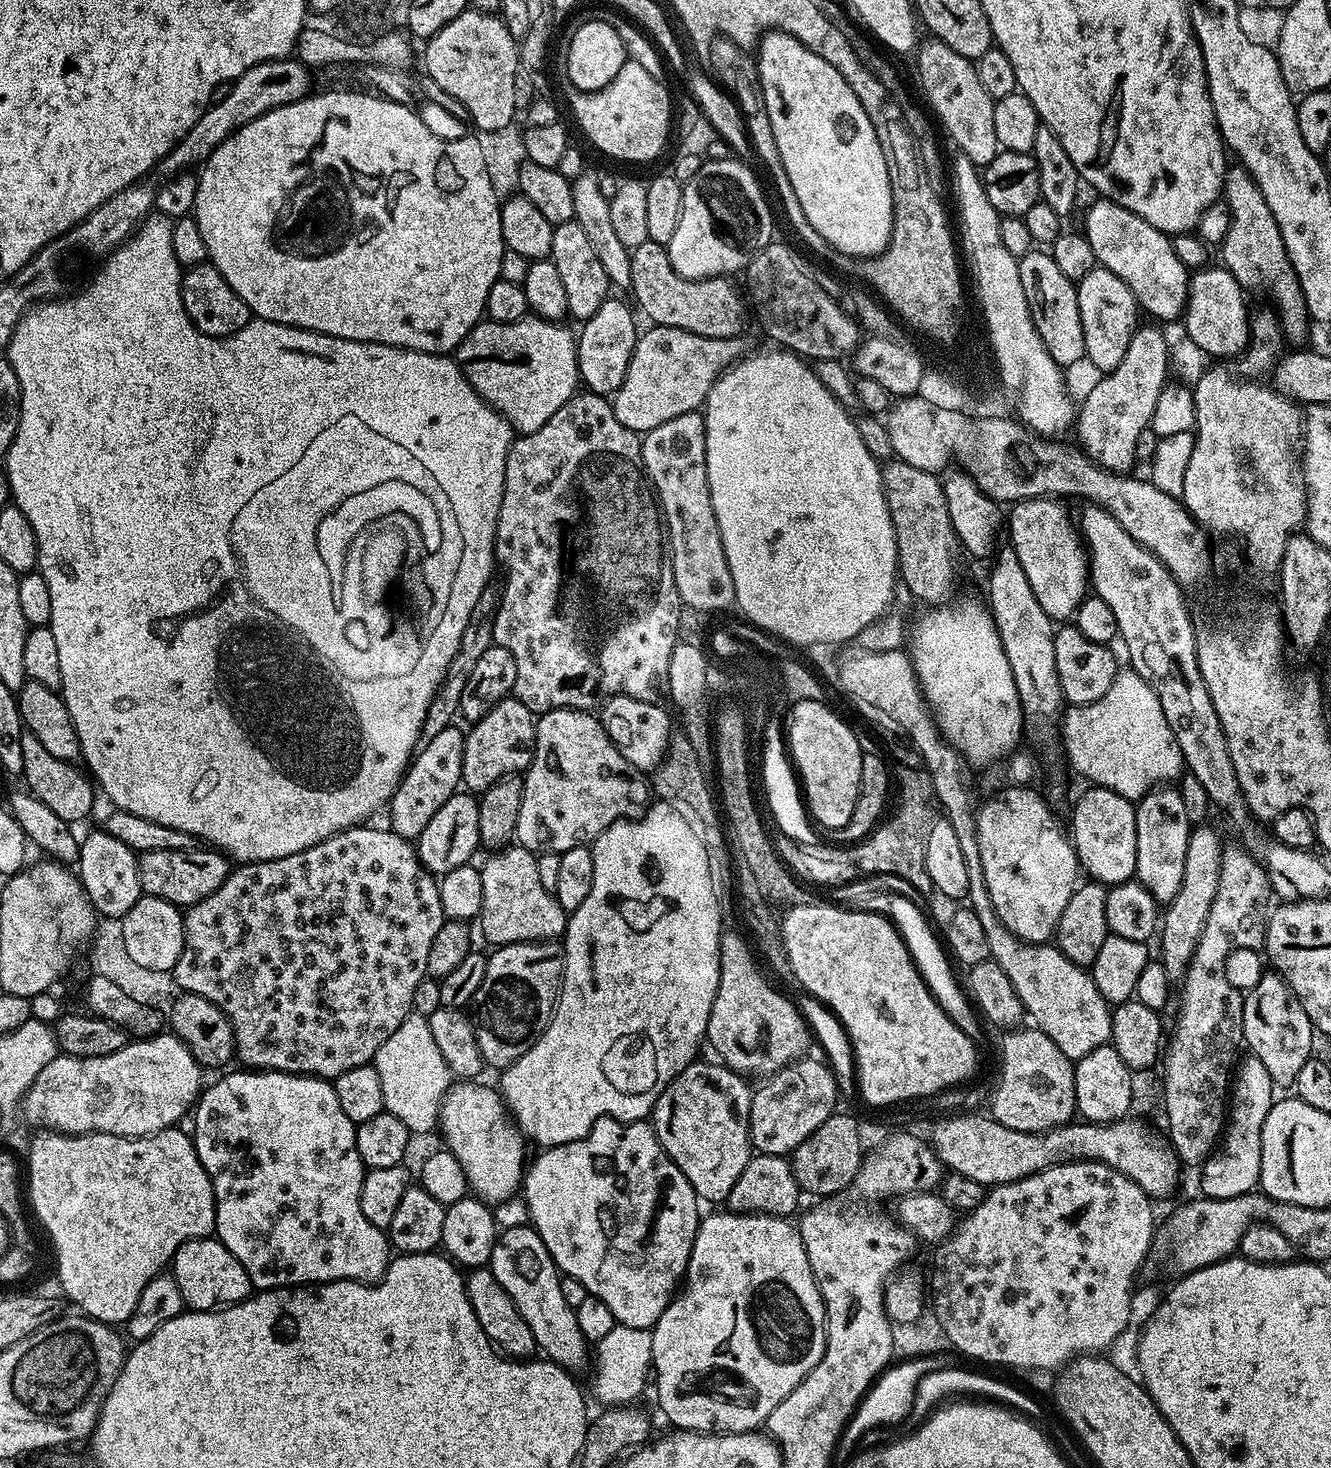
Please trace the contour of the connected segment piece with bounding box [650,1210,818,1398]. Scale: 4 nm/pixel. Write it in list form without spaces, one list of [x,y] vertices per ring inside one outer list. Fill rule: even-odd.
[[[727,1210],[717,1211],[716,1214],[720,1220],[711,1220],[708,1215],[705,1215],[704,1219],[708,1221],[708,1224],[705,1224],[702,1219],[700,1221],[704,1232],[699,1229],[696,1231],[700,1235],[700,1244],[693,1242],[692,1249],[696,1252],[696,1256],[690,1254],[688,1263],[692,1267],[692,1284],[682,1284],[684,1300],[680,1299],[680,1304],[669,1304],[650,1332],[652,1335],[651,1371],[654,1373],[654,1380],[656,1376],[655,1395],[658,1398],[666,1398],[668,1392],[674,1392],[680,1386],[680,1382],[688,1376],[688,1372],[698,1370],[698,1356],[706,1356],[706,1360],[708,1356],[712,1358],[712,1352],[716,1352],[720,1344],[726,1342],[726,1338],[730,1338],[730,1334],[734,1336],[736,1330],[764,1330],[764,1328],[736,1328],[736,1324],[758,1324],[758,1318],[756,1322],[750,1322],[746,1306],[752,1296],[752,1290],[758,1288],[762,1282],[780,1278],[792,1284],[794,1292],[802,1296],[800,1300],[812,1316],[818,1308],[814,1306],[816,1298],[810,1296],[816,1284],[814,1274],[811,1272],[810,1261],[806,1256],[806,1246],[803,1245],[800,1237],[799,1227],[795,1223],[778,1216],[769,1216],[766,1220],[732,1220],[735,1213]],[[762,1255],[768,1258],[754,1259]]]

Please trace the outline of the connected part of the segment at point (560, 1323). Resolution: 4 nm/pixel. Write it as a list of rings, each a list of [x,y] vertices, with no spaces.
[[[532,1227],[508,1228],[505,1232],[503,1229],[499,1233],[496,1247],[492,1249],[490,1267],[494,1278],[498,1278],[502,1290],[506,1290],[506,1294],[510,1294],[510,1298],[517,1310],[522,1314],[522,1318],[526,1318],[526,1326],[530,1326],[530,1330],[534,1334],[537,1349],[543,1352],[544,1348],[545,1354],[543,1353],[543,1355],[551,1363],[558,1364],[565,1370],[571,1370],[571,1368],[580,1367],[584,1359],[589,1359],[590,1348],[578,1326],[578,1318],[574,1313],[574,1309],[566,1302],[566,1298],[562,1298],[561,1273]]]

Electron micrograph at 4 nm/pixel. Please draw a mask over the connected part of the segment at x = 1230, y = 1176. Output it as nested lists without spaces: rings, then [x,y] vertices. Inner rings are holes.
[[[1248,1054],[1239,1061],[1234,1083],[1230,1088],[1230,1107],[1226,1112],[1226,1127],[1218,1150],[1204,1161],[1200,1188],[1210,1200],[1238,1198],[1253,1191],[1260,1182],[1262,1162],[1262,1126],[1274,1103],[1274,1085],[1266,1066],[1257,1056]],[[1244,1060],[1244,1061],[1243,1061]],[[1240,1072],[1240,1073],[1239,1073]],[[1224,1144],[1224,1145],[1223,1145]]]

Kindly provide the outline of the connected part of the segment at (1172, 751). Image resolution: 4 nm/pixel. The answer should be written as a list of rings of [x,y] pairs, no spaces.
[[[1130,666],[1121,667],[1117,671],[1110,690],[1106,690],[1102,698],[1089,704],[1069,707],[1067,710],[1069,712],[1063,713],[1062,716],[1062,724],[1068,727],[1068,736],[1062,740],[1062,747],[1064,751],[1072,748],[1072,755],[1066,758],[1067,763],[1076,760],[1074,764],[1080,764],[1080,768],[1084,768],[1084,774],[1088,772],[1085,781],[1096,776],[1092,783],[1095,787],[1107,788],[1112,784],[1110,790],[1136,802],[1157,786],[1172,782],[1172,779],[1175,781],[1181,775],[1183,756],[1178,750],[1178,742],[1169,730],[1168,723],[1165,722],[1162,706],[1158,702],[1158,694],[1154,694],[1152,687]]]

